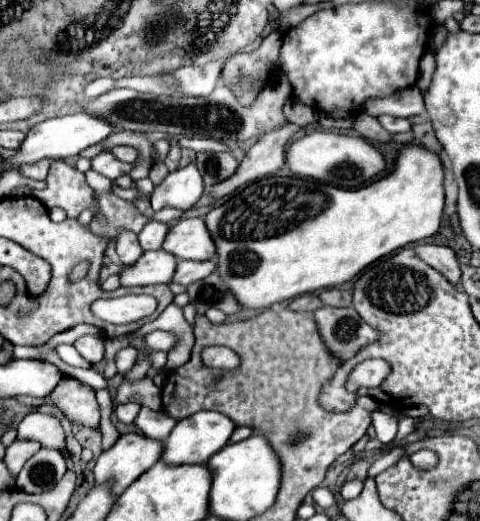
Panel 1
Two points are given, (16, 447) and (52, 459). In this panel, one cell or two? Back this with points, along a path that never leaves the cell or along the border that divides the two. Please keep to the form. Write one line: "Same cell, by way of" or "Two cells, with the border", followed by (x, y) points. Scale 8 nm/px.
Two cells, with the border (16, 478), (22, 471), (24, 464), (41, 447)

